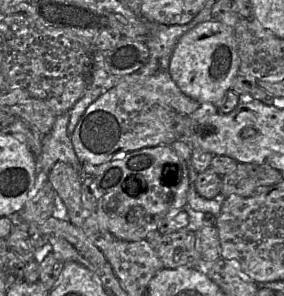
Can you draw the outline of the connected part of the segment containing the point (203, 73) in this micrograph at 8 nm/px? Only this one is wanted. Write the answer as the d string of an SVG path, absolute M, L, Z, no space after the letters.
M206 21L186 32L177 42L168 69L180 90L200 103L211 103L217 108L240 74L240 59L234 28L217 21Z

